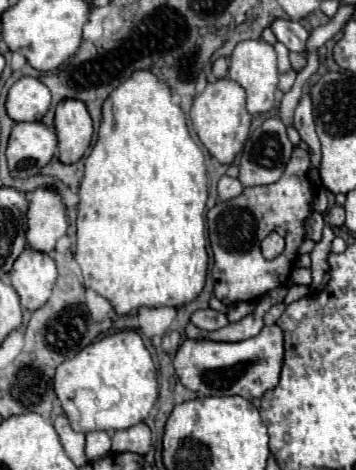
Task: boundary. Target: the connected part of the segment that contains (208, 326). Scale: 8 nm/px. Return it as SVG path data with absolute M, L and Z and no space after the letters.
M206 308L206 310L196 310L192 314L192 324L196 324L202 332L212 332L224 328L228 324L228 318L222 312Z

